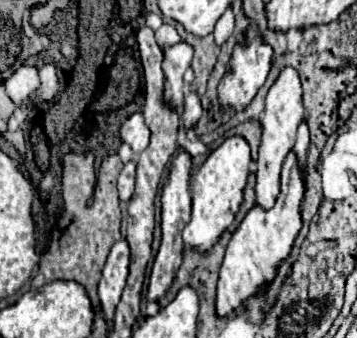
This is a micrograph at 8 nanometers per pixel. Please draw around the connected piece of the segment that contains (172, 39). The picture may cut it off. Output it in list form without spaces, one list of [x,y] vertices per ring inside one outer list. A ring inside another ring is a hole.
[[[162,25],[158,31],[156,31],[156,39],[158,39],[158,45],[166,51],[166,47],[172,47],[174,43],[178,43],[178,33],[172,25]]]

